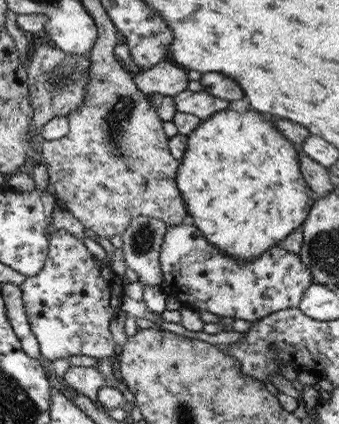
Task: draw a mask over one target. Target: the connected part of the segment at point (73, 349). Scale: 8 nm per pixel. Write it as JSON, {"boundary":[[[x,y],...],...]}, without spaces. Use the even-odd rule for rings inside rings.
{"boundary":[[[64,229],[55,230],[51,234],[50,256],[47,256],[46,266],[37,275],[25,277],[21,283],[21,298],[24,310],[33,334],[38,340],[43,358],[51,362],[68,356],[91,356],[98,359],[107,359],[113,354],[115,342],[111,338],[109,326],[119,312],[123,300],[121,280],[117,278],[105,260],[97,260],[73,234]]]}

